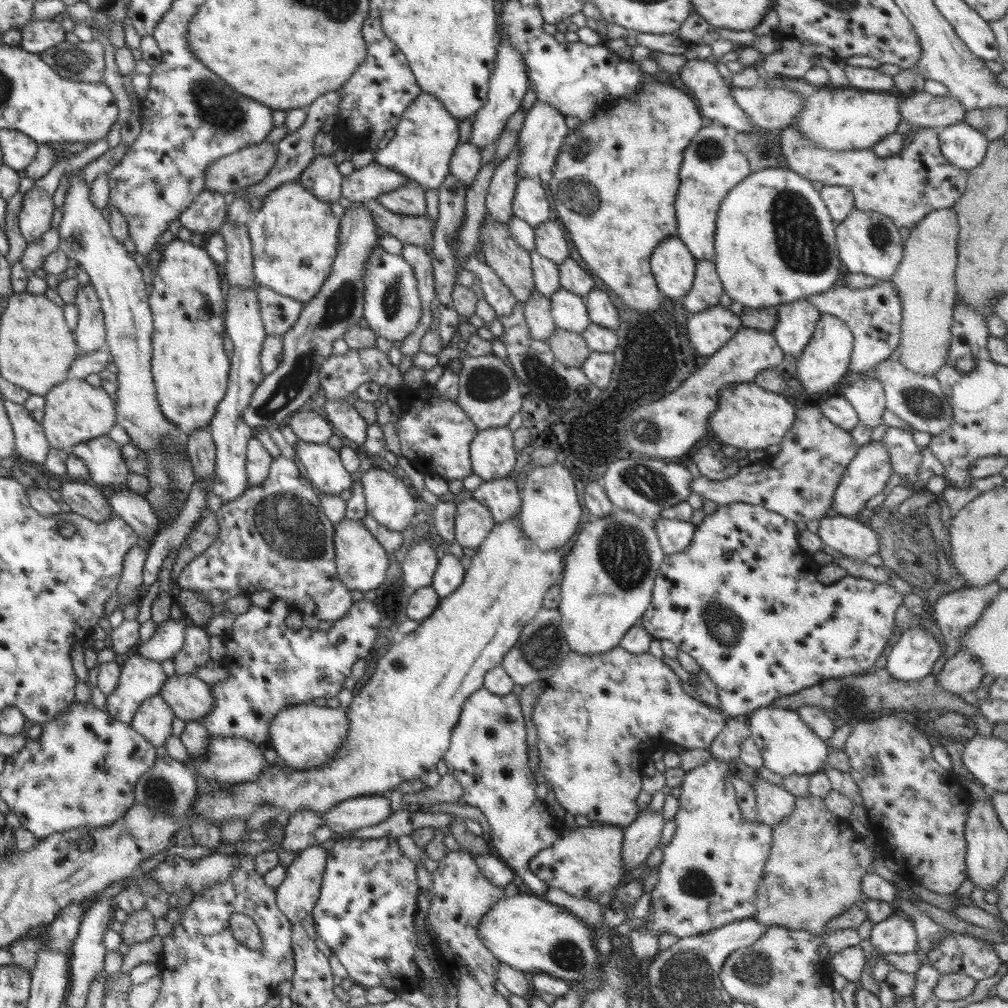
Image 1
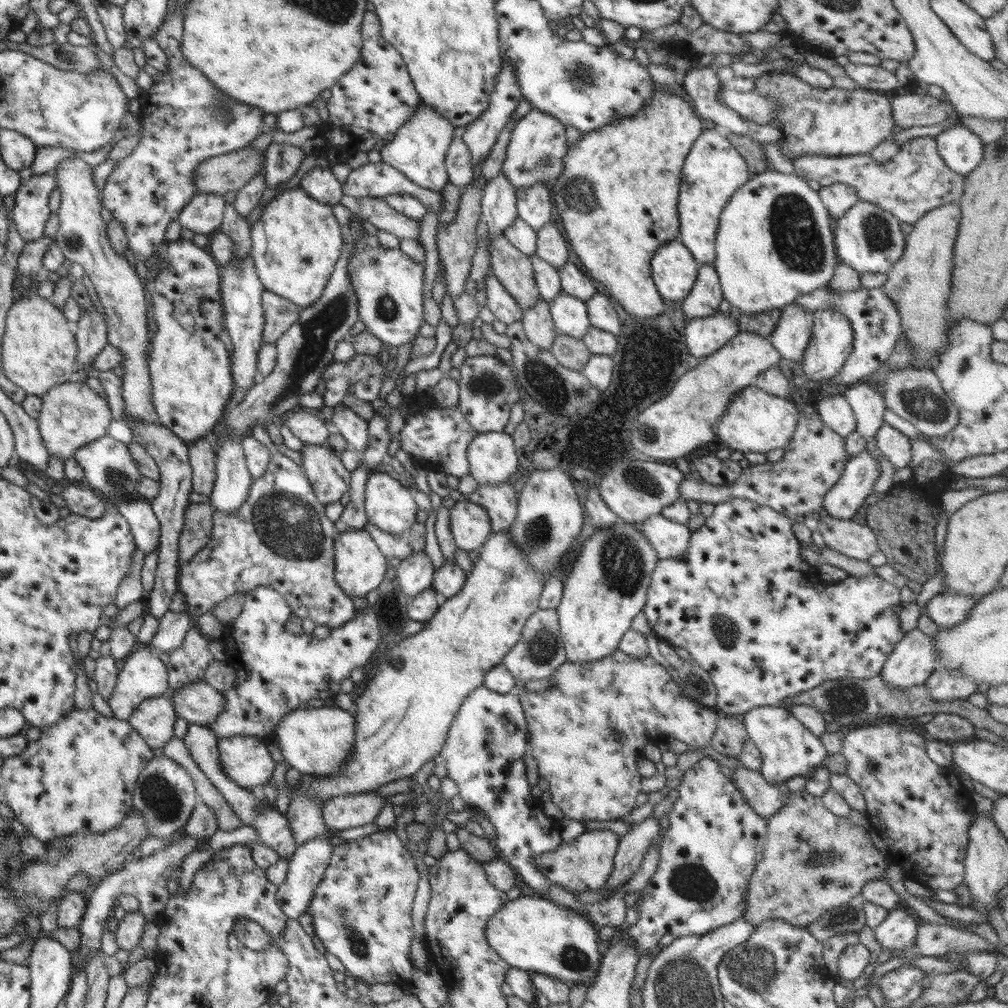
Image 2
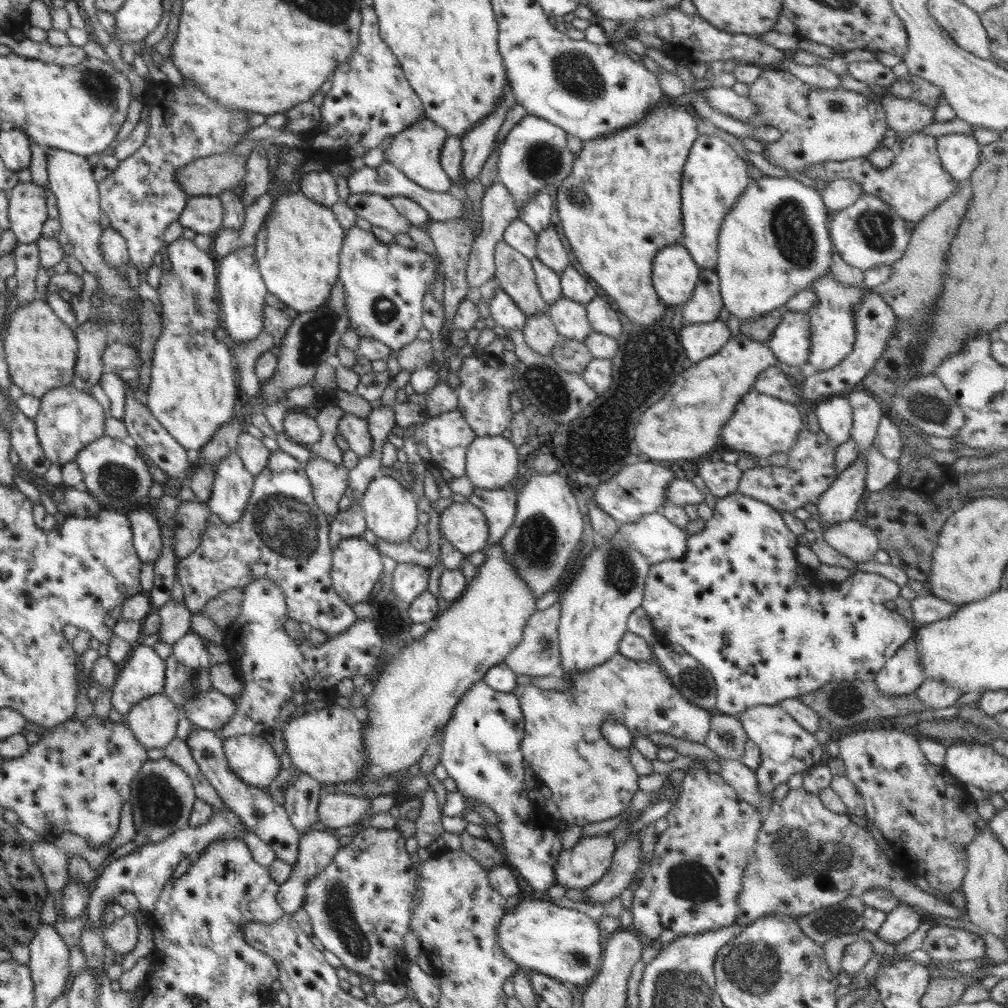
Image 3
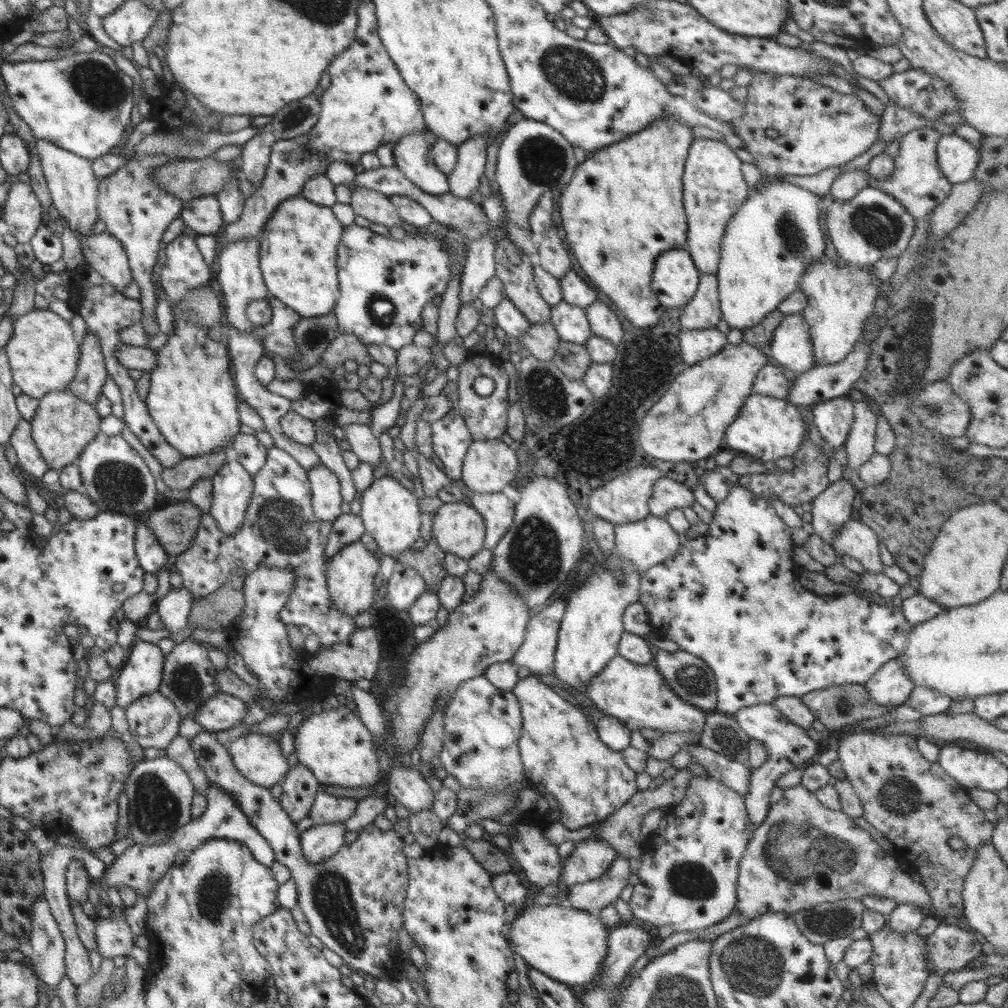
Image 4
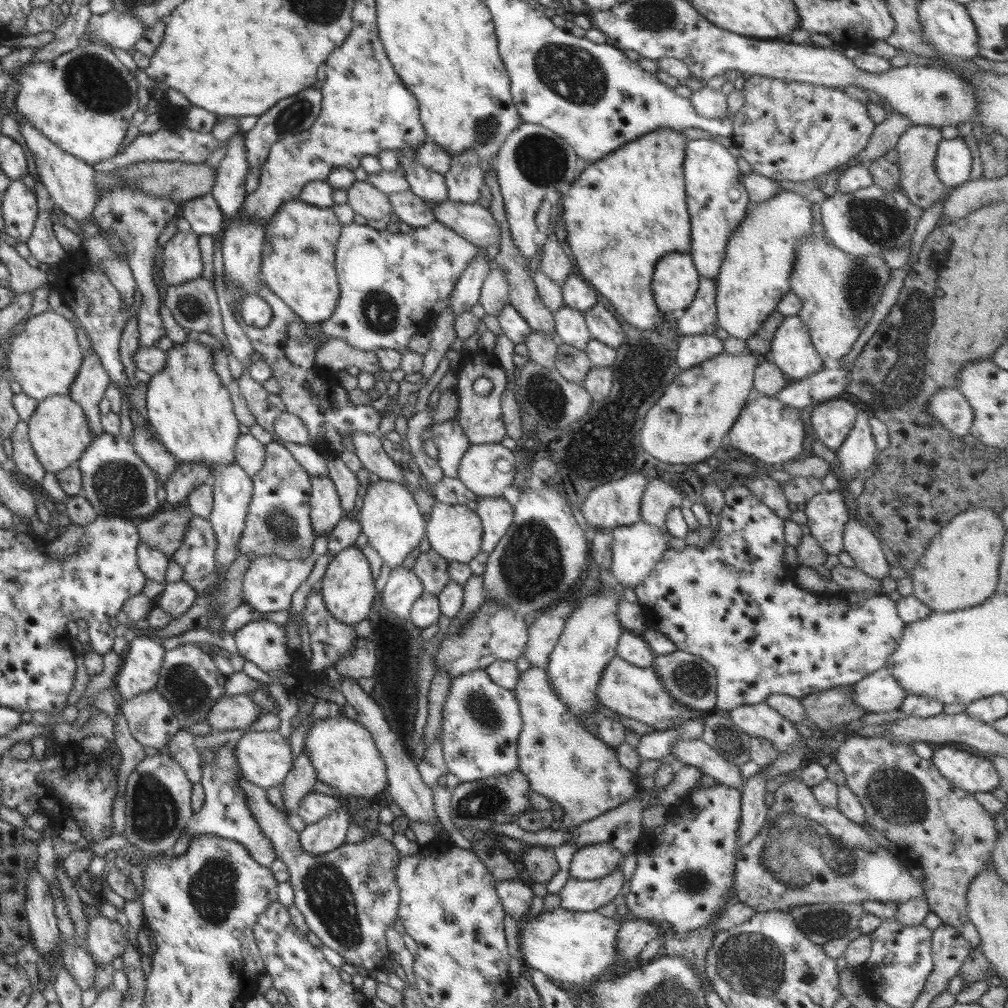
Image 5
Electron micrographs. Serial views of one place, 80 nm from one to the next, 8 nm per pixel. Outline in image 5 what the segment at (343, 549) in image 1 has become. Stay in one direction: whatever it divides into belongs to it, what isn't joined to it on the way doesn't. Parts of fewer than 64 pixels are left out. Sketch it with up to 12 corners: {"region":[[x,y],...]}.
{"region":[[358,546],[330,558],[320,584],[327,611],[350,626],[378,594]]}

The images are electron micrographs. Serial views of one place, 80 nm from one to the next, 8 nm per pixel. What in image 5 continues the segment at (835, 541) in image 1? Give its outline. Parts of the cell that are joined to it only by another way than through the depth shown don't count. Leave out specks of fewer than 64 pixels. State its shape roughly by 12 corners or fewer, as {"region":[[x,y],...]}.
{"region":[[851,518],[843,550],[856,568],[880,580],[890,577],[880,541]]}

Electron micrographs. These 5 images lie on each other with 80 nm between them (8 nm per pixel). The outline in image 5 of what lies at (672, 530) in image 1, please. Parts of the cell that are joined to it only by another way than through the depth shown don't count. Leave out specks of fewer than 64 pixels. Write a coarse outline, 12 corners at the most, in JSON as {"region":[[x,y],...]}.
{"region":[[644,521],[611,531],[611,571],[634,590],[669,544]]}

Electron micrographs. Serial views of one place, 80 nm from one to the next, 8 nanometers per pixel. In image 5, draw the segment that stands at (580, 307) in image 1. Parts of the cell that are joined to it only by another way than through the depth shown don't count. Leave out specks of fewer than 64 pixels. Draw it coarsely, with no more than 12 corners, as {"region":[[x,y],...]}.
{"region":[[564,305],[553,313],[558,339],[585,351],[593,336],[583,314]]}

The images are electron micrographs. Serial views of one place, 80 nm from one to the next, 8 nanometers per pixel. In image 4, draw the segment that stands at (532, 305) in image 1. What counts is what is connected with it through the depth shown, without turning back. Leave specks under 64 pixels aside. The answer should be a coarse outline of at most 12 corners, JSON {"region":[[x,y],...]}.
{"region":[[551,322],[531,324],[518,340],[540,362],[561,342]]}

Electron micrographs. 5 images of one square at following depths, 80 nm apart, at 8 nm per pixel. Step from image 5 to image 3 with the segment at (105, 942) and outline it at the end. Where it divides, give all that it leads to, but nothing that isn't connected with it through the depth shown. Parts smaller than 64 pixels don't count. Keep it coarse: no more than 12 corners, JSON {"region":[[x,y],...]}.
{"region":[[134,914],[101,926],[106,948],[134,950],[139,930]]}

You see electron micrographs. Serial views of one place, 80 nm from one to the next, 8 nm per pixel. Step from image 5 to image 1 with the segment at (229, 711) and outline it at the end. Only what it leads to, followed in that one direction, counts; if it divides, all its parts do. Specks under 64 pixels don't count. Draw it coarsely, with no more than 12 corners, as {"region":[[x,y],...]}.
{"region":[[191,674],[168,677],[159,695],[175,716],[197,721],[215,701]]}

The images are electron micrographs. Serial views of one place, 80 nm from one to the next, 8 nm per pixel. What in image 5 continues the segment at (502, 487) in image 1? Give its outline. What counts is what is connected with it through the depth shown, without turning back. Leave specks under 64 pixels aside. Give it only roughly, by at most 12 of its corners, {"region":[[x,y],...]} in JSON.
{"region":[[480,497],[481,550],[490,554],[513,521],[502,497]]}

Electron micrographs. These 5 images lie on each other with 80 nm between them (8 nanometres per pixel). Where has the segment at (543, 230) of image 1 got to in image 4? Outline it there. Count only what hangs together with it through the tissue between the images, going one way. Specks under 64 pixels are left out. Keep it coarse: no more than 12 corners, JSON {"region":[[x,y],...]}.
{"region":[[556,230],[538,246],[540,266],[562,280],[572,260]]}

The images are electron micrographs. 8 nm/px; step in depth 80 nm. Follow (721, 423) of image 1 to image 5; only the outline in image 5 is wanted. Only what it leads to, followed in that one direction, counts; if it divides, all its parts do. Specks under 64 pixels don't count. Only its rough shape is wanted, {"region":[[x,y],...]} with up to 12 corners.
{"region":[[752,395],[725,444],[770,467],[804,449],[799,410]]}

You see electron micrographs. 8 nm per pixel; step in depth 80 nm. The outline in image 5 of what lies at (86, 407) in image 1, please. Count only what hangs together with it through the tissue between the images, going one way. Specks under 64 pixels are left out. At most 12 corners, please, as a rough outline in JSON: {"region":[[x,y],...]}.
{"region":[[50,395],[27,423],[46,472],[76,463],[93,439],[82,407]]}

